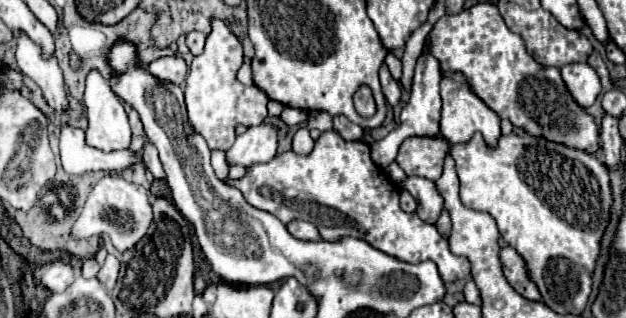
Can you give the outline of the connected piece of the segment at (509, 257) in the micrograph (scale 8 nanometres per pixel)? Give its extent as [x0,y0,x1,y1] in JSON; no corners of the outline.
[500,246,540,300]

